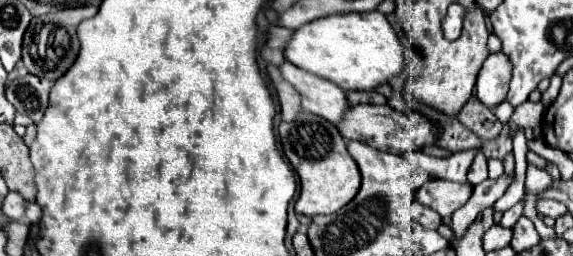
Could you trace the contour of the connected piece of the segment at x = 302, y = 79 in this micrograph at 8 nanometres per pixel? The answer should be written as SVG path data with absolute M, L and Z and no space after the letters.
M284 62L280 66L280 72L300 92L302 108L306 112L318 114L334 124L342 122L342 118L350 106L346 92L342 88L338 88L330 80L324 80L302 68L296 68L290 62Z

